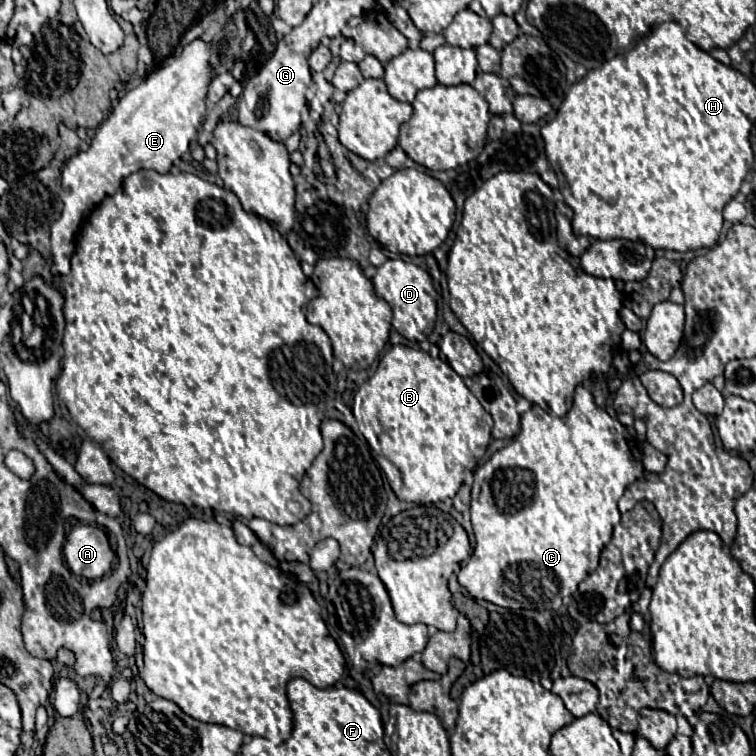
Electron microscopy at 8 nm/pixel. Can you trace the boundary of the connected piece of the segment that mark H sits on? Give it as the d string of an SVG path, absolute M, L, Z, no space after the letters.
M673 20L653 28L651 34L645 36L641 42L637 42L637 46L631 52L605 62L601 68L589 70L579 82L575 82L569 94L565 96L557 116L541 128L547 160L561 178L559 190L565 198L565 204L573 210L575 236L591 236L597 240L631 238L633 242L645 242L647 246L653 248L679 250L679 252L713 247L718 241L724 223L723 206L739 192L741 182L745 180L747 172L753 166L753 150L749 142L753 122L737 106L737 84L753 84L753 82L747 76L743 76L739 70L721 64L711 54L689 42L685 30Z

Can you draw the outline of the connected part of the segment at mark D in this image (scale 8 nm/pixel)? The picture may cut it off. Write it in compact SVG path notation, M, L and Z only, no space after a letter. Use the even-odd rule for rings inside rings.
M401 258L387 260L381 264L373 276L373 288L379 298L383 298L393 310L393 328L413 342L423 342L435 324L437 318L437 304L435 304L435 290L431 284L431 276L415 266L413 262L405 262Z

